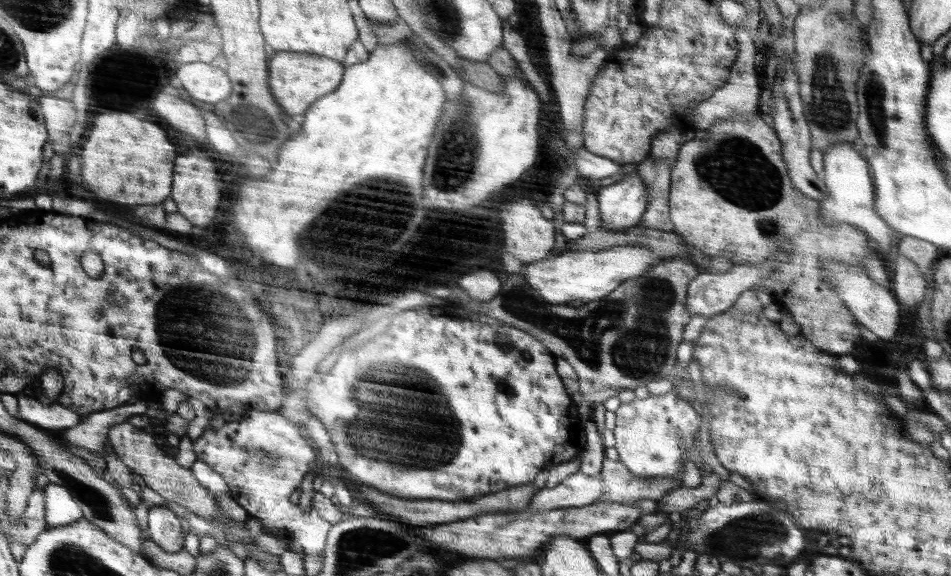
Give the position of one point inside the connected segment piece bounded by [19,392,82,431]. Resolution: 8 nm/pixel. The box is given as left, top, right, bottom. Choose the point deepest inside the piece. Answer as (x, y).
(55, 416)

